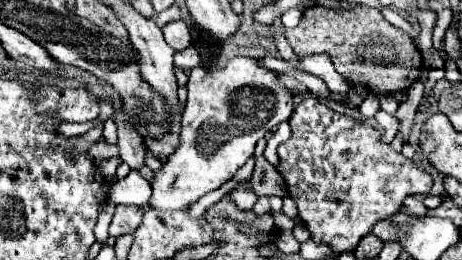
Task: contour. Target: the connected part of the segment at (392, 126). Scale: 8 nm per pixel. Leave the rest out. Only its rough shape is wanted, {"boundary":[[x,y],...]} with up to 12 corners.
{"boundary":[[380,109],[374,116],[384,130],[381,140],[390,143],[398,132],[398,120]]}

